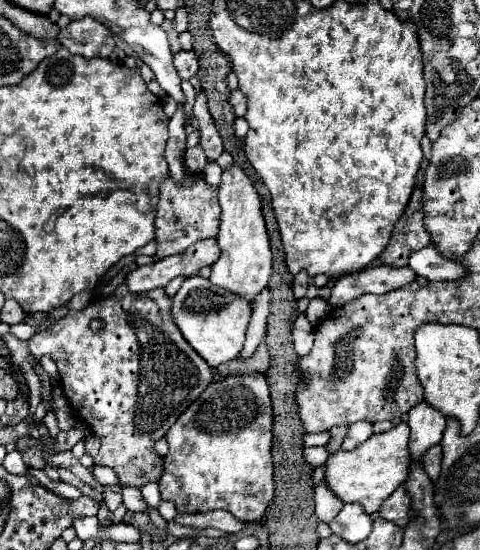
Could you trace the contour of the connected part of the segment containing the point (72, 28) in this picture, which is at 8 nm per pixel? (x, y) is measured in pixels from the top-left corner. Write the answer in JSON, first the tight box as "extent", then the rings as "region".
{"extent":[58,16,114,58],"region":[[[90,16],[70,22],[64,30],[60,30],[58,42],[72,54],[82,54],[84,58],[108,58],[114,50],[112,32]]]}

